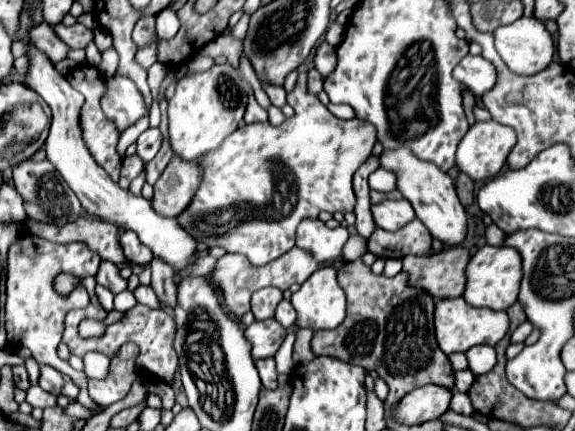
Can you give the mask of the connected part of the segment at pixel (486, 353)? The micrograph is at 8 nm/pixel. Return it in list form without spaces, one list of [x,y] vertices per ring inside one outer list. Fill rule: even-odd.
[[[472,347],[468,353],[468,363],[470,363],[470,371],[478,377],[488,373],[494,365],[496,365],[496,351],[494,347]]]

